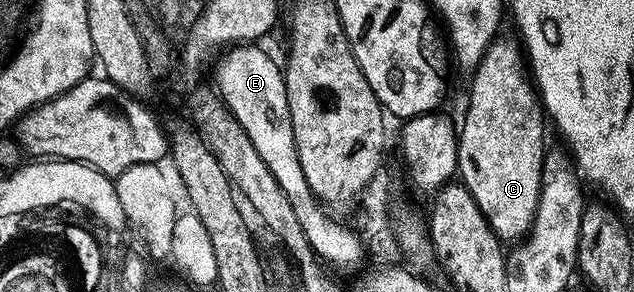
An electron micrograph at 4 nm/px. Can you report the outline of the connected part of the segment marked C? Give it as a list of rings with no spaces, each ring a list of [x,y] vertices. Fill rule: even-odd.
[[[498,37],[497,41],[489,47],[489,51],[485,54],[485,59],[481,62],[481,67],[472,75],[473,91],[469,94],[469,111],[465,114],[465,127],[462,125],[459,130],[459,141],[461,143],[459,150],[459,178],[466,189],[469,190],[471,196],[474,197],[476,204],[482,210],[483,216],[489,221],[498,238],[505,244],[510,244],[510,242],[517,244],[528,238],[539,212],[541,185],[543,184],[543,172],[545,171],[545,155],[547,153],[547,147],[545,147],[545,122],[547,126],[547,115],[544,106],[541,104],[541,95],[531,77],[531,71],[527,65],[527,55],[520,41],[513,39],[512,42],[511,39],[505,37]]]

